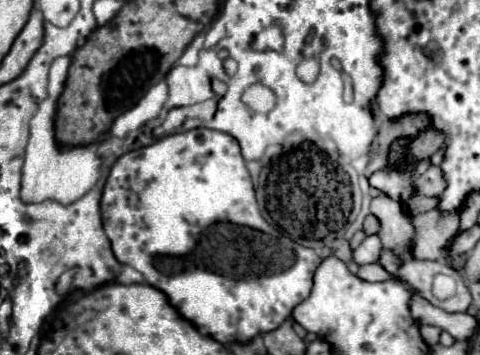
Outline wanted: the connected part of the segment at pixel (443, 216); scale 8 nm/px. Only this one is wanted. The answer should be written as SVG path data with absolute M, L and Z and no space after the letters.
M433 207L425 213L413 215L411 221L417 229L413 257L415 259L443 259L443 247L459 229L459 213L461 209L447 213L439 207Z

